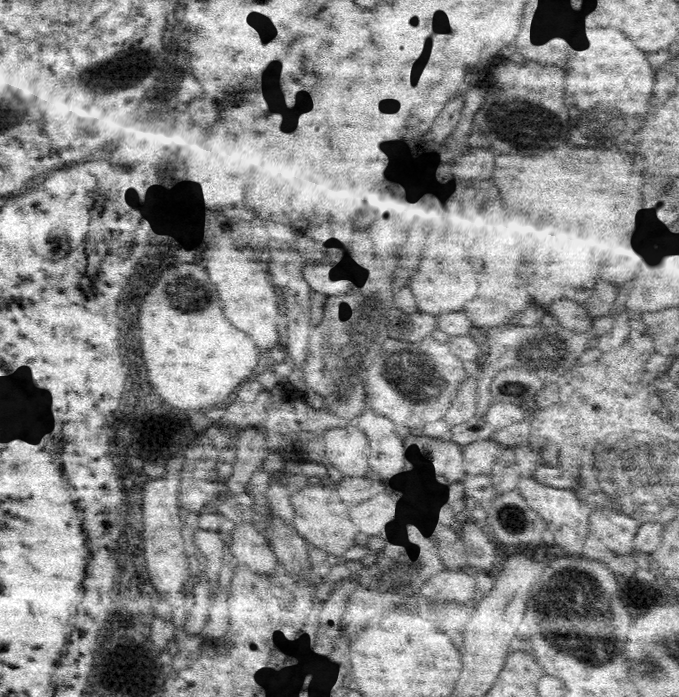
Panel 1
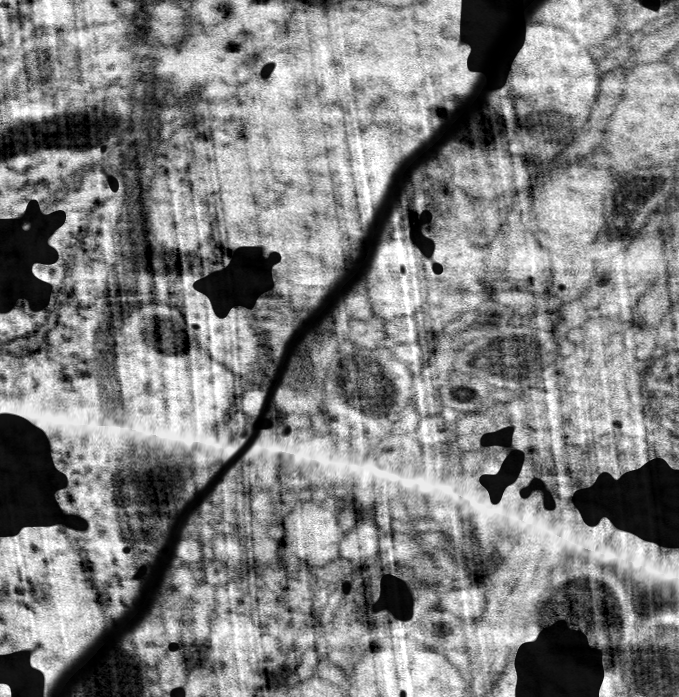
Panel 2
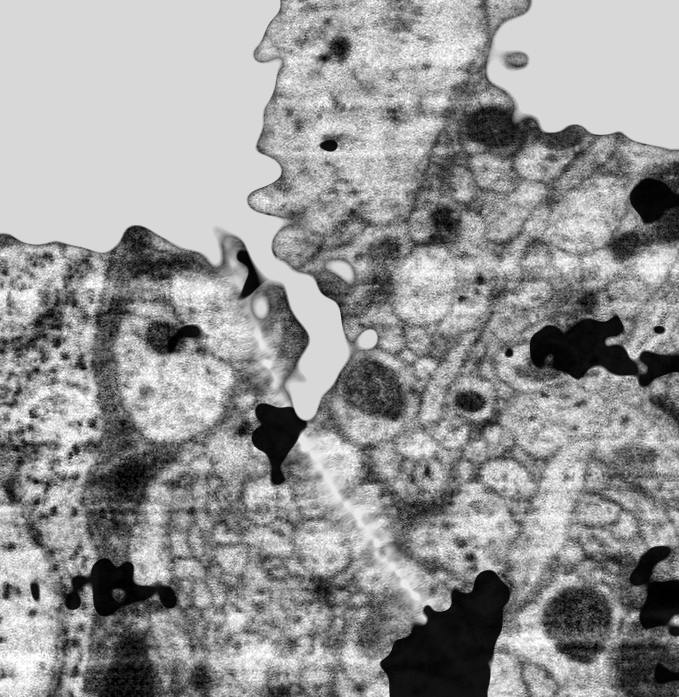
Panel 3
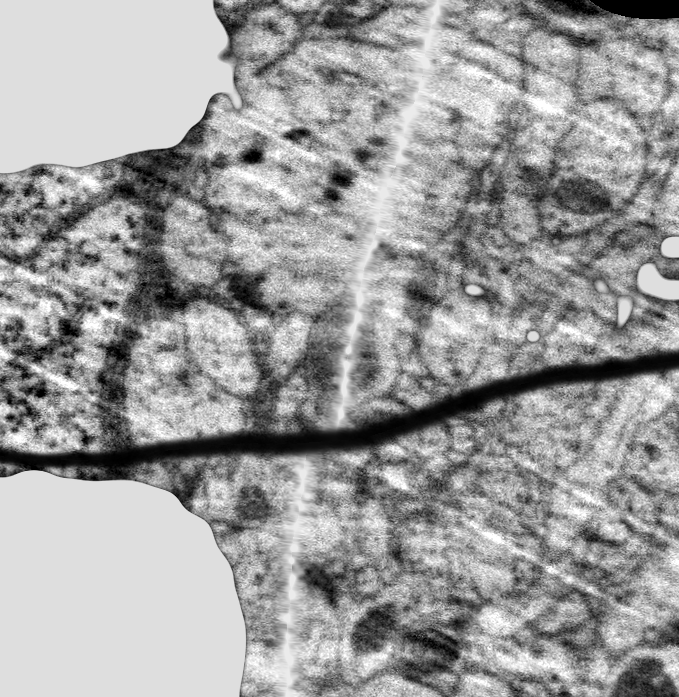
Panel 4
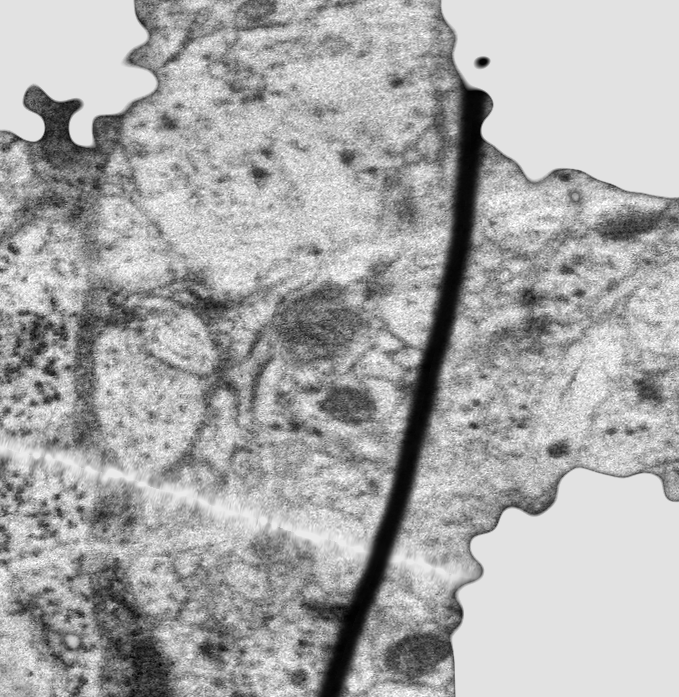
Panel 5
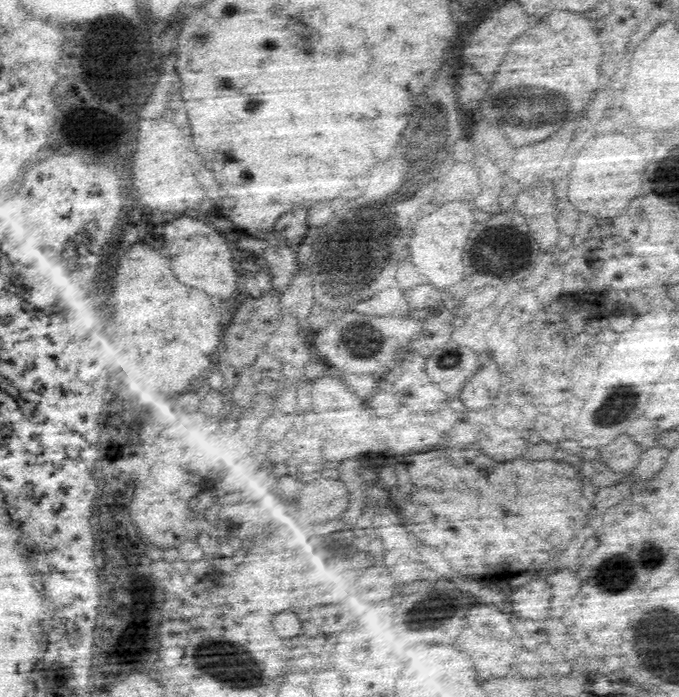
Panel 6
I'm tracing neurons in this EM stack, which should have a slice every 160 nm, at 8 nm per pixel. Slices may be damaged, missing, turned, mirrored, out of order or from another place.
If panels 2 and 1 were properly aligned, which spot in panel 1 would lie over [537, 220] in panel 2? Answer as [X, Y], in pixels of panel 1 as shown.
[567, 218]

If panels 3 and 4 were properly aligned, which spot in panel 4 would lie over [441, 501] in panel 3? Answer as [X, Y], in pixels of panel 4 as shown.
[449, 507]

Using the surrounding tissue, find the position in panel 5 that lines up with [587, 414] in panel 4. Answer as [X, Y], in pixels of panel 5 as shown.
[523, 390]

